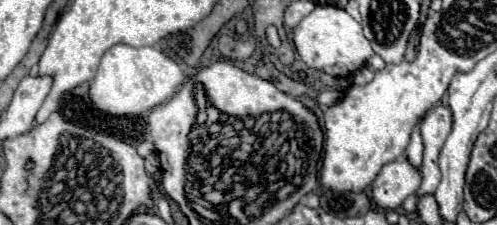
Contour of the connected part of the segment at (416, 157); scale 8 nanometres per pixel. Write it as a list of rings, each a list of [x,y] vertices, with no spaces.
[[[415,125],[415,129],[411,131],[411,143],[407,147],[407,159],[411,161],[411,165],[421,169],[421,163],[423,163],[423,139],[421,139],[421,133],[419,133],[419,125]]]

